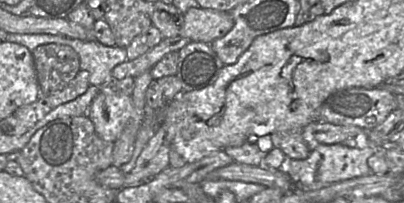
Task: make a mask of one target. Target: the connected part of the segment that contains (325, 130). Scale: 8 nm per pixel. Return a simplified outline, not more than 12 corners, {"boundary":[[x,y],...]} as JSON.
{"boundary":[[311,122],[302,136],[310,149],[354,139],[370,146],[369,132],[358,126]]}

